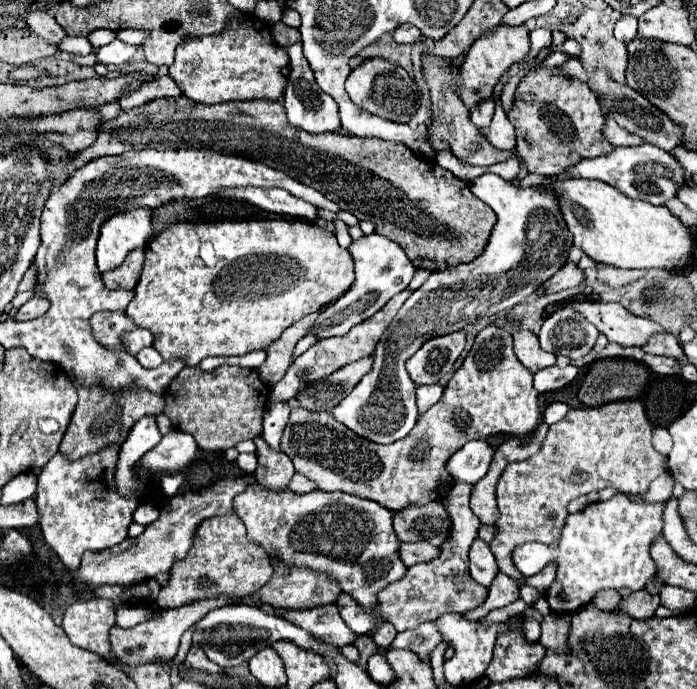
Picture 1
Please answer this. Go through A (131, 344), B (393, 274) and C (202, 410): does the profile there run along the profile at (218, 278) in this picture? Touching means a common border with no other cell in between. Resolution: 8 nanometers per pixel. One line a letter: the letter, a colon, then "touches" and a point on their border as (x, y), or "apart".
A: touches (149, 331)
B: touches (353, 280)
C: touches (192, 366)

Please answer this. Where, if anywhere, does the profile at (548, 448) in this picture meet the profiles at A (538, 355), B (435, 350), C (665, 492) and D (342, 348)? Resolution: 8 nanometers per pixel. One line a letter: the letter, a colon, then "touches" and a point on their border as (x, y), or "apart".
A: apart
B: apart
C: touches (648, 487)
D: apart

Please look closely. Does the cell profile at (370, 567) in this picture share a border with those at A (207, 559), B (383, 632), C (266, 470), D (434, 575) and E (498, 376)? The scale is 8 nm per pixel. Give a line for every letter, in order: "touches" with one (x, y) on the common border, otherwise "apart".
A: touches (249, 538)
B: apart
C: touches (268, 487)
D: touches (375, 596)
E: touches (357, 497)

